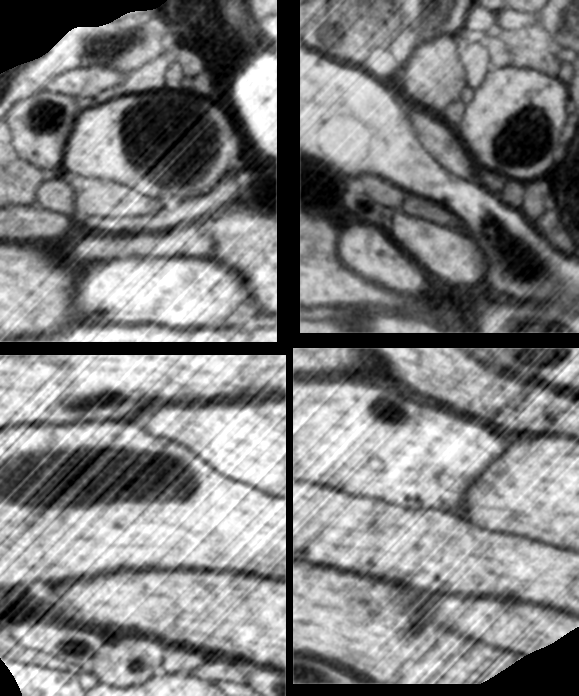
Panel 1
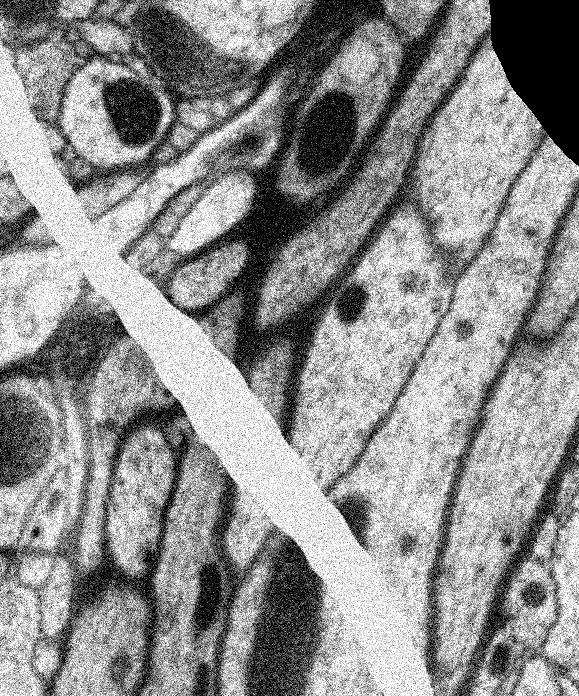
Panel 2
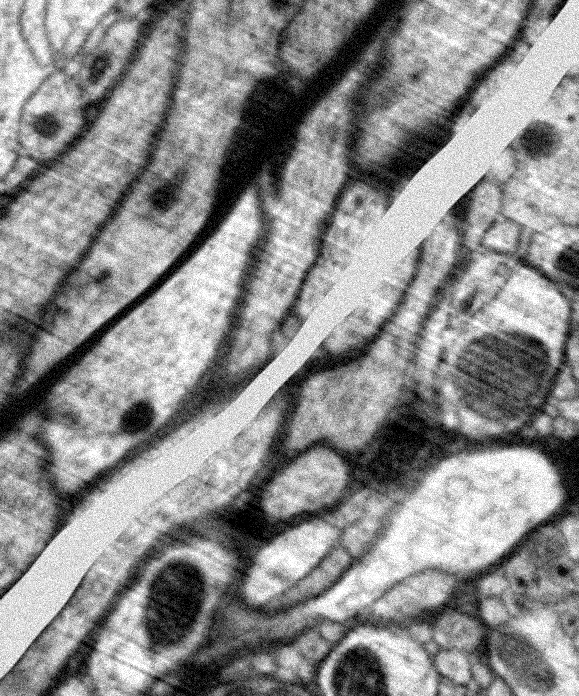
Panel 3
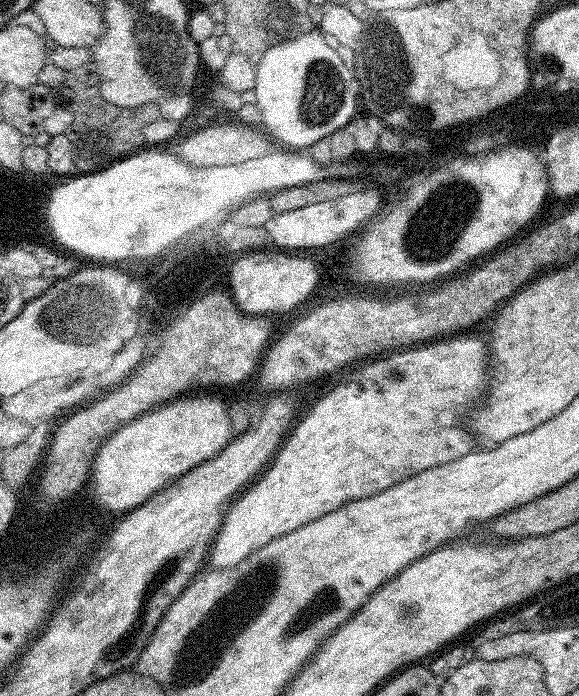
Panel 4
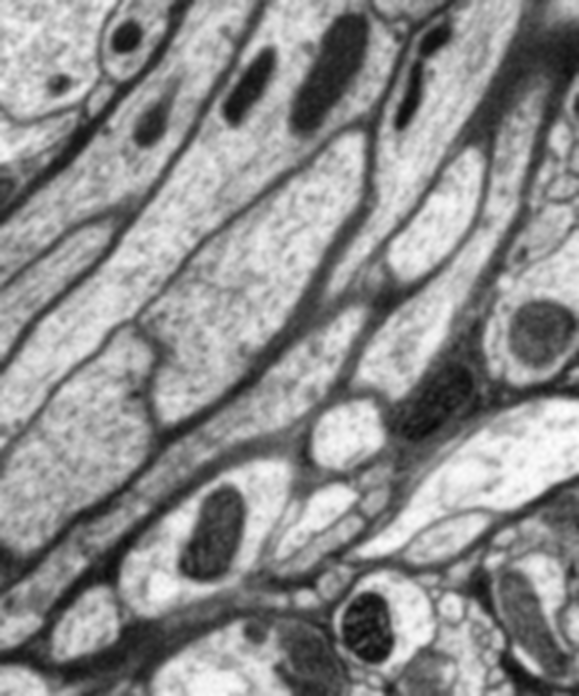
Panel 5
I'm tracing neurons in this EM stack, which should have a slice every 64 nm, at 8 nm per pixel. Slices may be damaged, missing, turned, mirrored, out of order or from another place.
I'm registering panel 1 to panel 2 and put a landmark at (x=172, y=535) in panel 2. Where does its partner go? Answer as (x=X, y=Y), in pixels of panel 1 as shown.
(x=130, y=337)

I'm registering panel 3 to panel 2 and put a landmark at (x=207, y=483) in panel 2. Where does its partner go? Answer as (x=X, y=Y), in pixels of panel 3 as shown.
(x=263, y=290)

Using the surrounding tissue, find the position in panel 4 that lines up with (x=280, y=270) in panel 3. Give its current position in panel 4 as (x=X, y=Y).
(x=236, y=467)

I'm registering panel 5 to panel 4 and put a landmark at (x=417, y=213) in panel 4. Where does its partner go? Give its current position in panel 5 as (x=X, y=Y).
(x=240, y=540)

